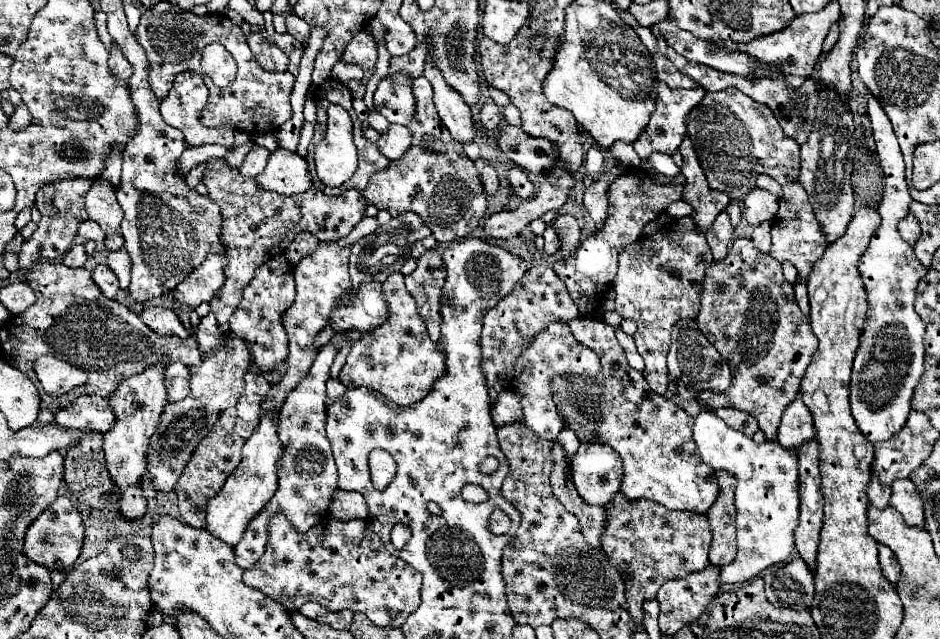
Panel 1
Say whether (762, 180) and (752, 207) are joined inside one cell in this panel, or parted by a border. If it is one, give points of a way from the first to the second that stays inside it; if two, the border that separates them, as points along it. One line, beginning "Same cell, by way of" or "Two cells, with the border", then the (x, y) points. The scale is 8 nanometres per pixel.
Two cells, with the border (756, 186), (758, 188), (764, 189), (765, 191), (769, 191), (769, 193), (772, 193), (773, 195), (776, 195), (779, 198)

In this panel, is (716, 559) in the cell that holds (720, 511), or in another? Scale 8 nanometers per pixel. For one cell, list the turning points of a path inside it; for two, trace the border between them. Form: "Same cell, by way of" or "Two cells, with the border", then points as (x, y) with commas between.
Same cell, by way of (717, 535)

